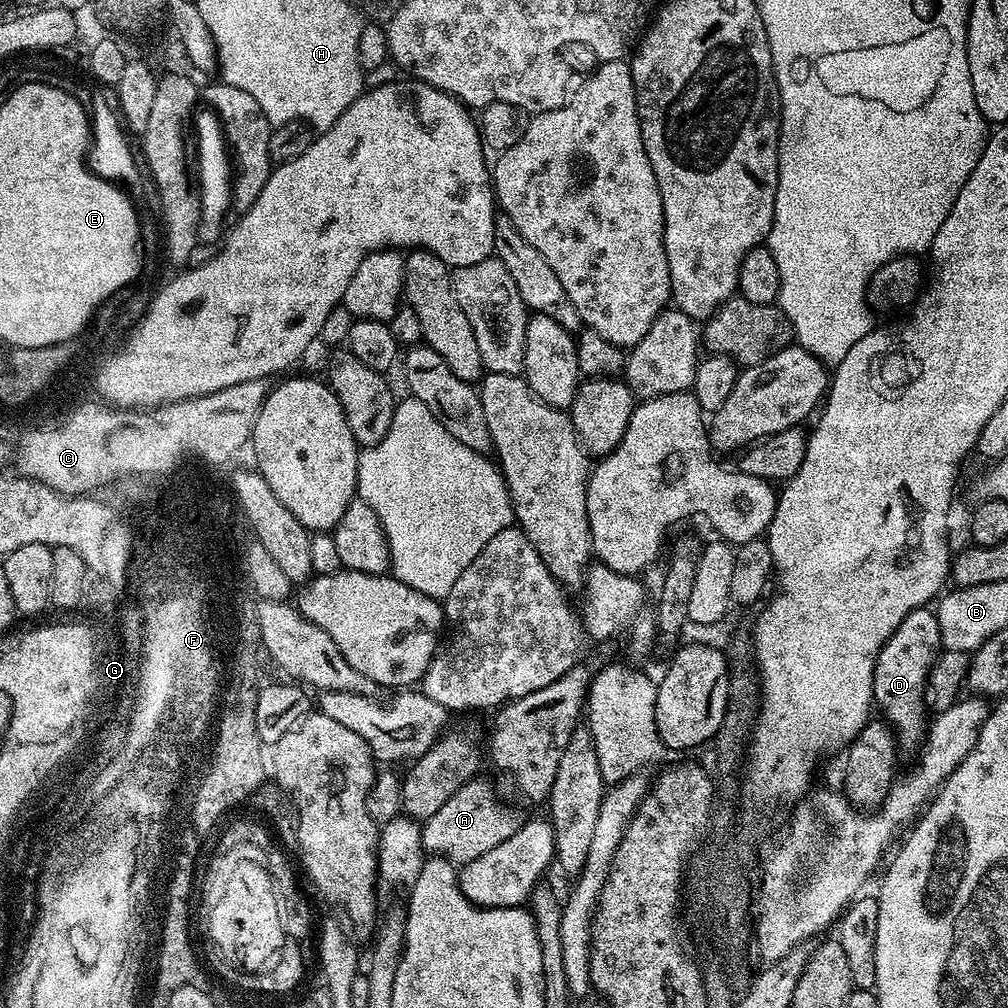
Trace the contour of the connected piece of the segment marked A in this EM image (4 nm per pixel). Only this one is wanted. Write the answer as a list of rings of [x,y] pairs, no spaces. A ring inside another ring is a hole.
[[[473,778],[460,787],[457,792],[450,794],[450,799],[442,805],[442,810],[421,827],[422,846],[425,853],[432,856],[443,856],[454,866],[463,866],[474,862],[474,858],[482,858],[489,850],[494,850],[510,834],[522,827],[521,817],[516,817],[510,809],[504,808],[502,801],[496,797],[496,792],[481,778]]]

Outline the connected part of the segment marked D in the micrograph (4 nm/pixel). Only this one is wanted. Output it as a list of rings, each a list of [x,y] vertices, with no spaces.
[[[931,607],[915,608],[906,618],[902,618],[902,626],[890,634],[886,646],[876,659],[874,666],[874,682],[872,683],[872,699],[877,709],[884,711],[883,719],[901,745],[915,749],[926,735],[926,705],[924,703],[924,687],[928,681],[930,670],[937,656],[942,651],[938,618]]]

